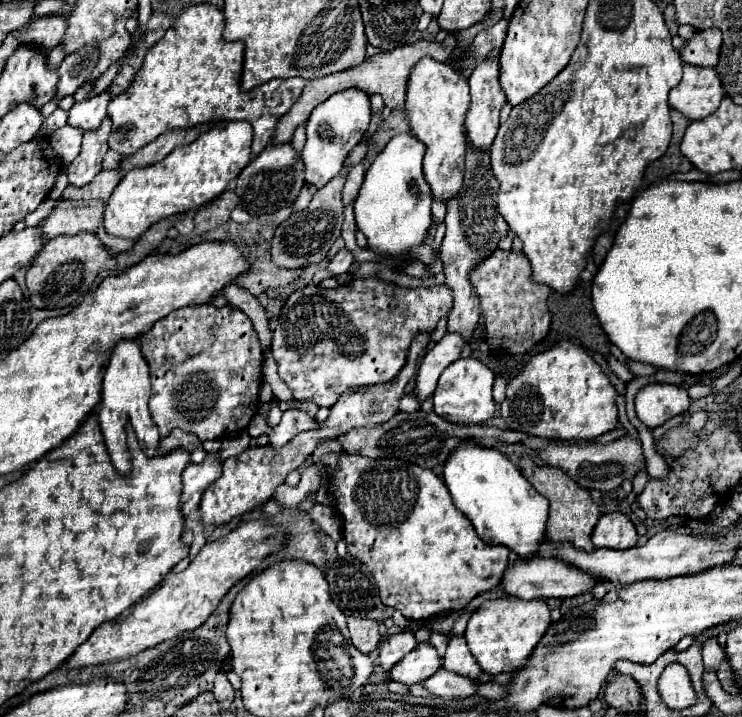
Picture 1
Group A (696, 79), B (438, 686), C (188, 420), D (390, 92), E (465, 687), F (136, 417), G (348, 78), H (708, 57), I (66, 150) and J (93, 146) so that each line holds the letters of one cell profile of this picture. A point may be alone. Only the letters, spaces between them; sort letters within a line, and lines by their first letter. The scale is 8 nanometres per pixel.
A
B E
C
D G
F
H
I
J

